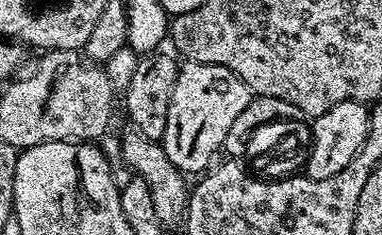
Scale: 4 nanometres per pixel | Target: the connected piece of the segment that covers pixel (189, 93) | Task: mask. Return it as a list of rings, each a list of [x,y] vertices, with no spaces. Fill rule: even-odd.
[[[185,60],[182,65],[176,69],[173,88],[169,91],[167,126],[159,143],[182,174],[200,173],[209,166],[213,155],[224,149],[227,130],[243,114],[243,106],[249,104],[251,93],[235,73],[223,66],[194,60]]]

